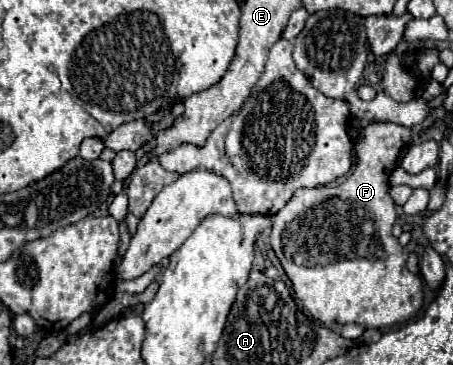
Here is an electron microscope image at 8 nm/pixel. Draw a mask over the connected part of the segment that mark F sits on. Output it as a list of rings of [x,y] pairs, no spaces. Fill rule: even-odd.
[[[373,121],[361,129],[355,141],[357,163],[353,173],[339,185],[323,185],[313,189],[297,189],[289,203],[271,215],[271,247],[281,261],[295,297],[323,325],[357,323],[363,327],[391,327],[409,321],[423,305],[421,277],[407,269],[407,253],[393,237],[391,229],[397,219],[395,201],[389,195],[389,175],[399,163],[399,155],[411,143],[411,129],[397,123]]]

